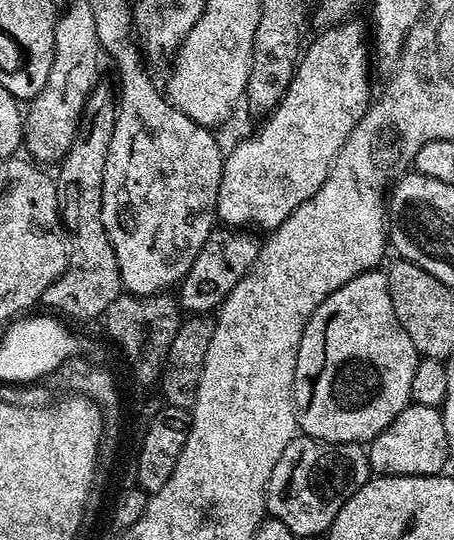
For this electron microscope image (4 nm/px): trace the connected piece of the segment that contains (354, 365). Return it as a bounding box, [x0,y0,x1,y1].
[292,268,421,442]

